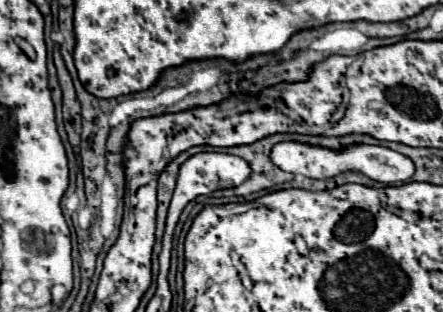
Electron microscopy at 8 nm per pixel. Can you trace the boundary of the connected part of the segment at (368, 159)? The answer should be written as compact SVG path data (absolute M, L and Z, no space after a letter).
M278 143L272 147L270 157L274 159L274 163L286 171L286 173L294 173L294 175L304 175L310 179L330 179L342 171L360 171L366 177L370 177L372 181L378 183L396 183L396 181L408 181L414 173L414 163L410 163L410 159L406 159L404 155L386 149L386 147L378 147L378 145L350 145L342 151L332 151L332 149L324 149L324 147L310 147L310 145L302 145L302 143Z

